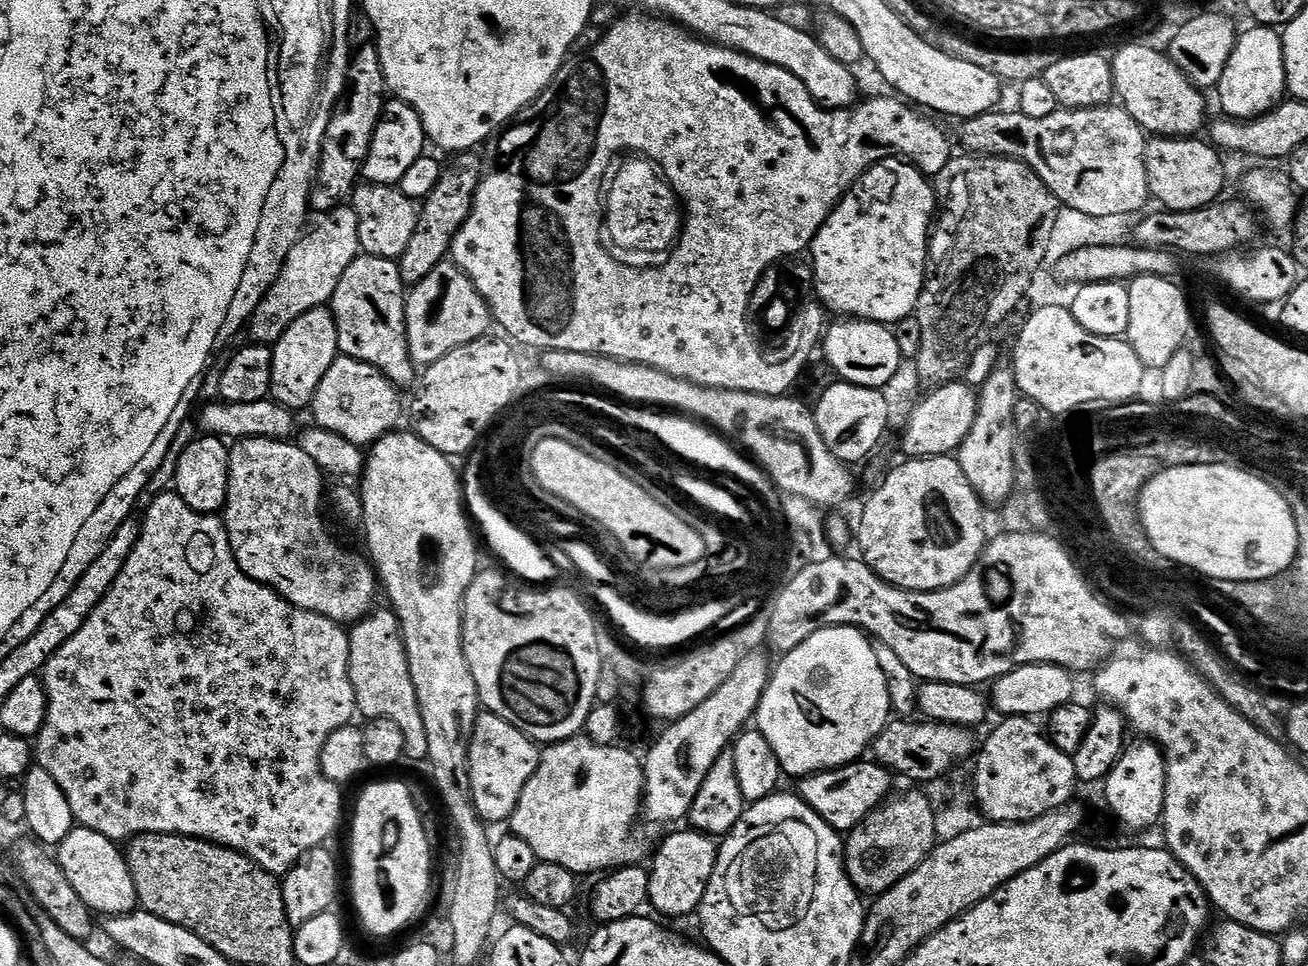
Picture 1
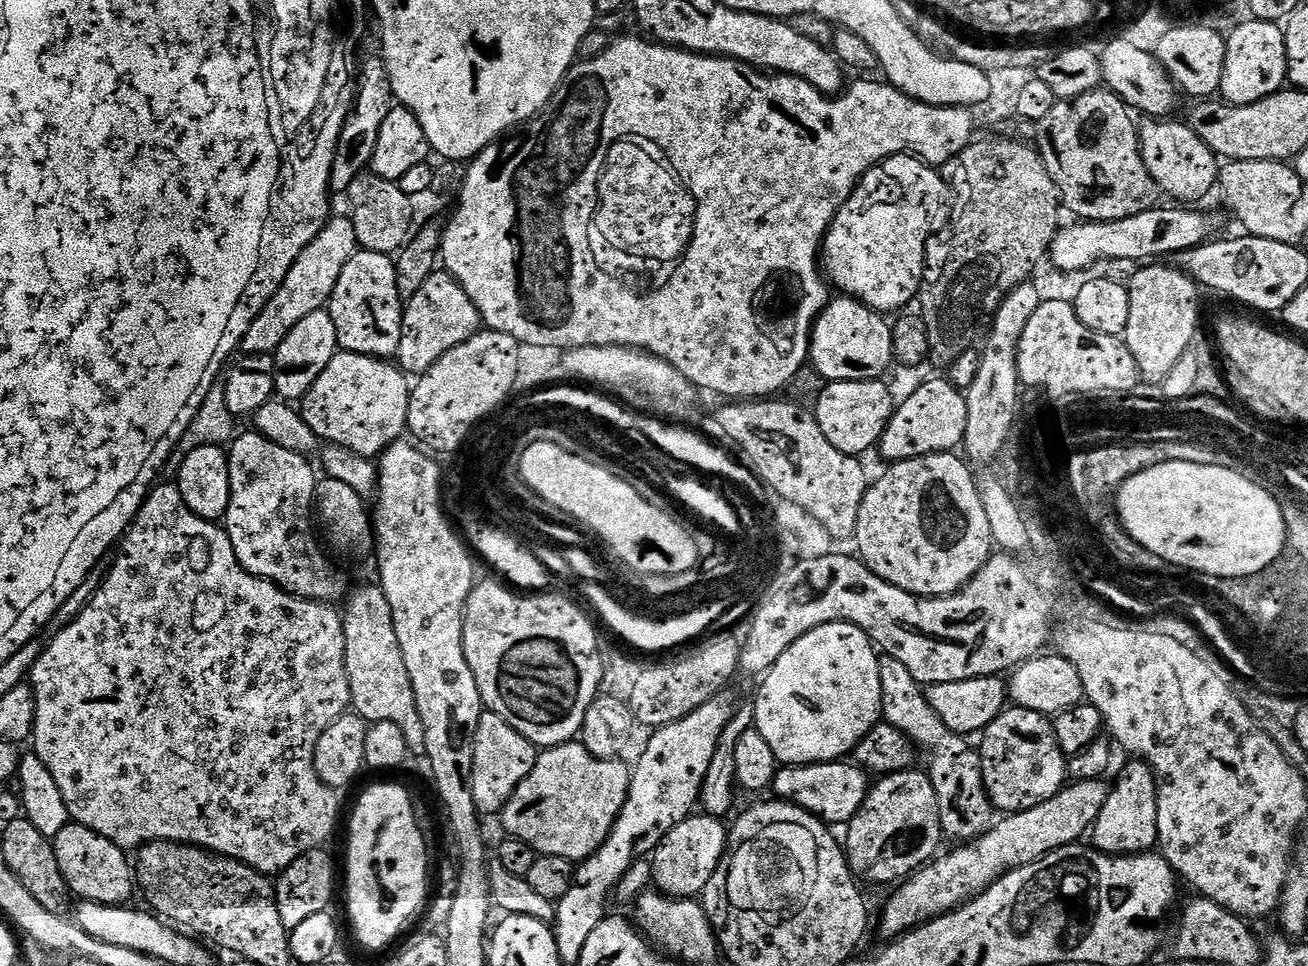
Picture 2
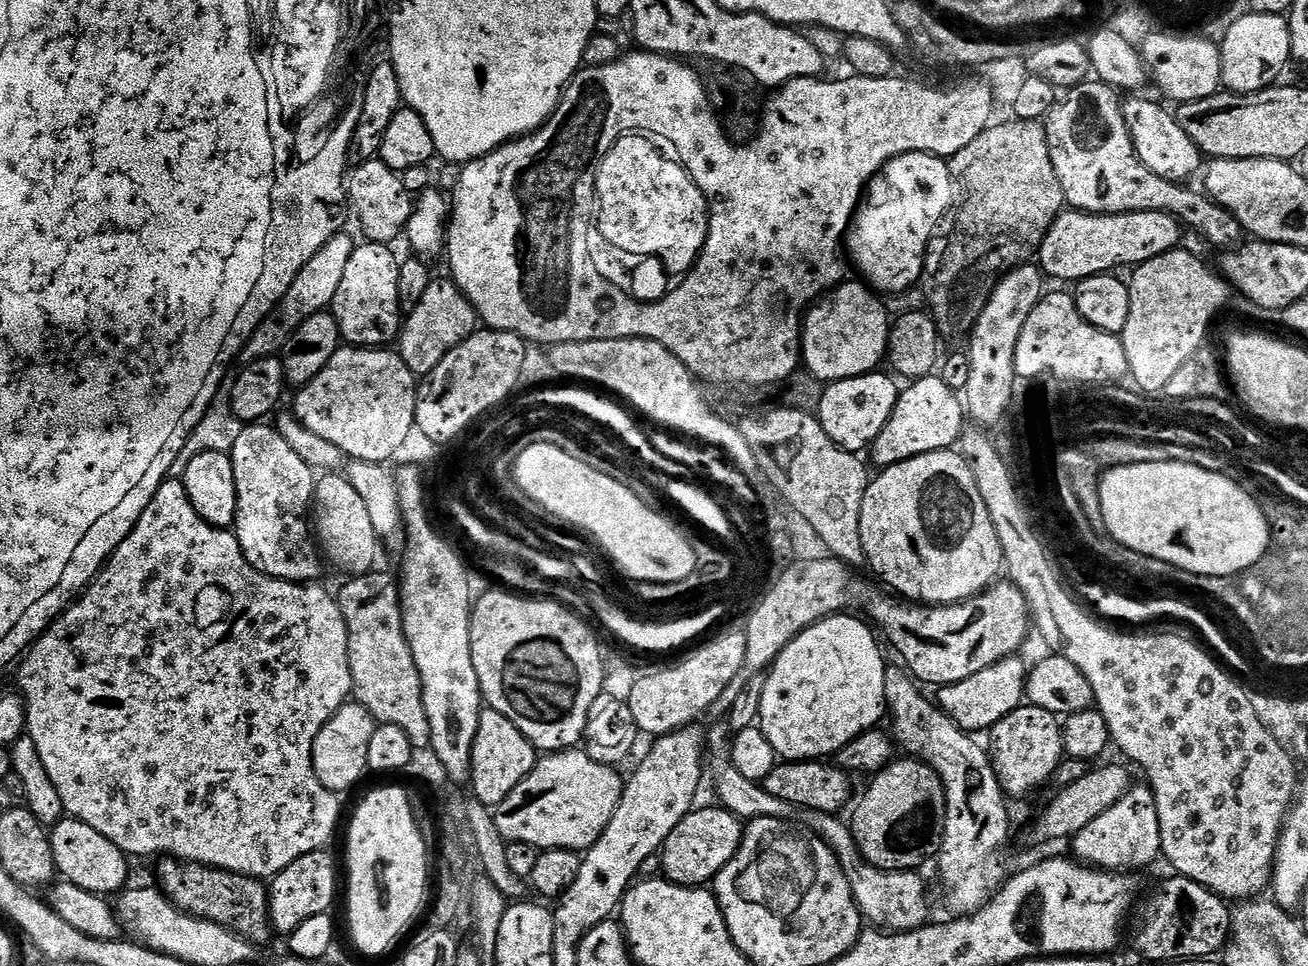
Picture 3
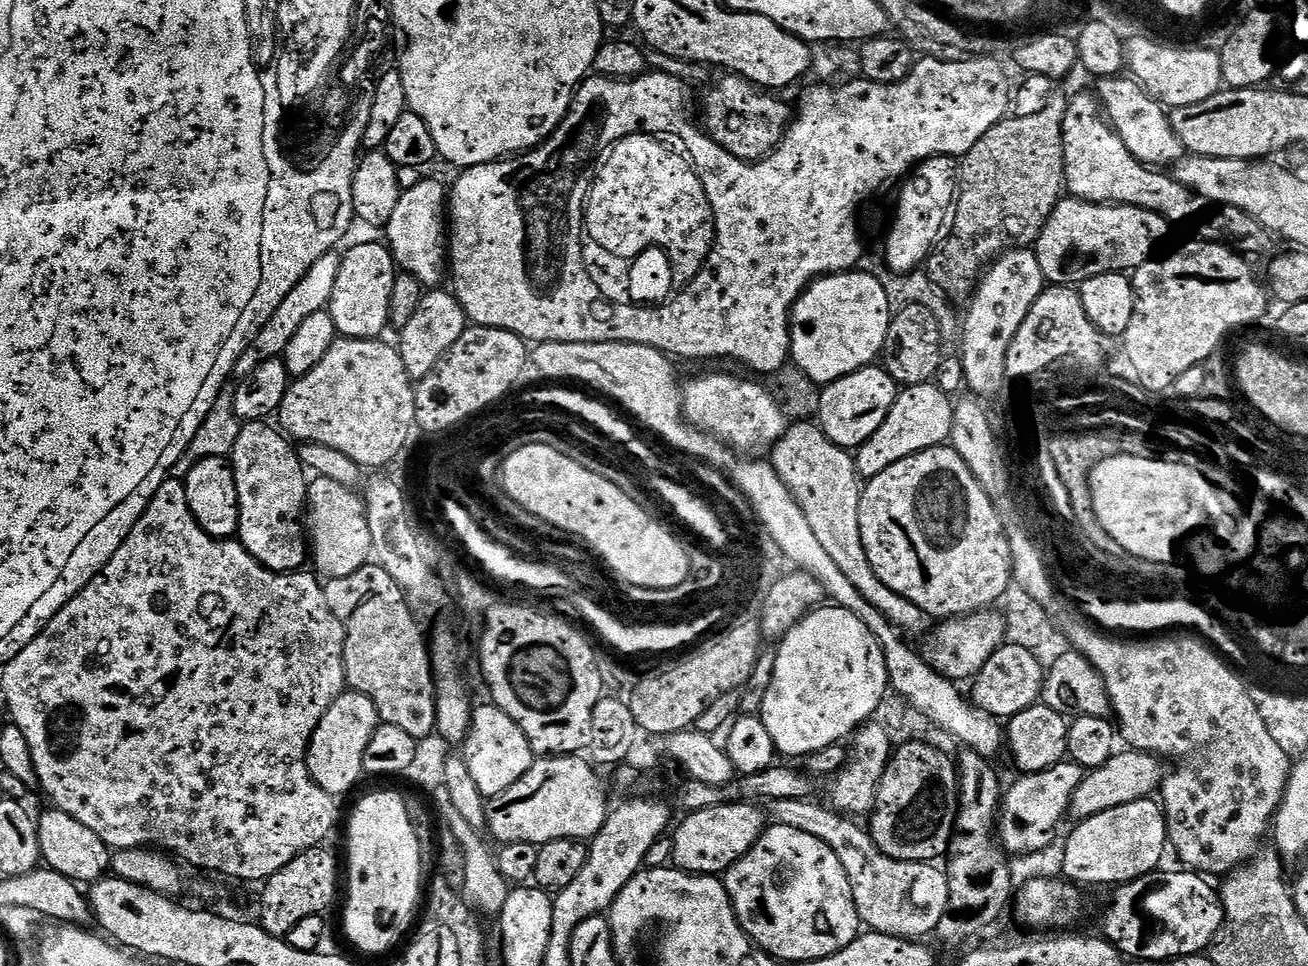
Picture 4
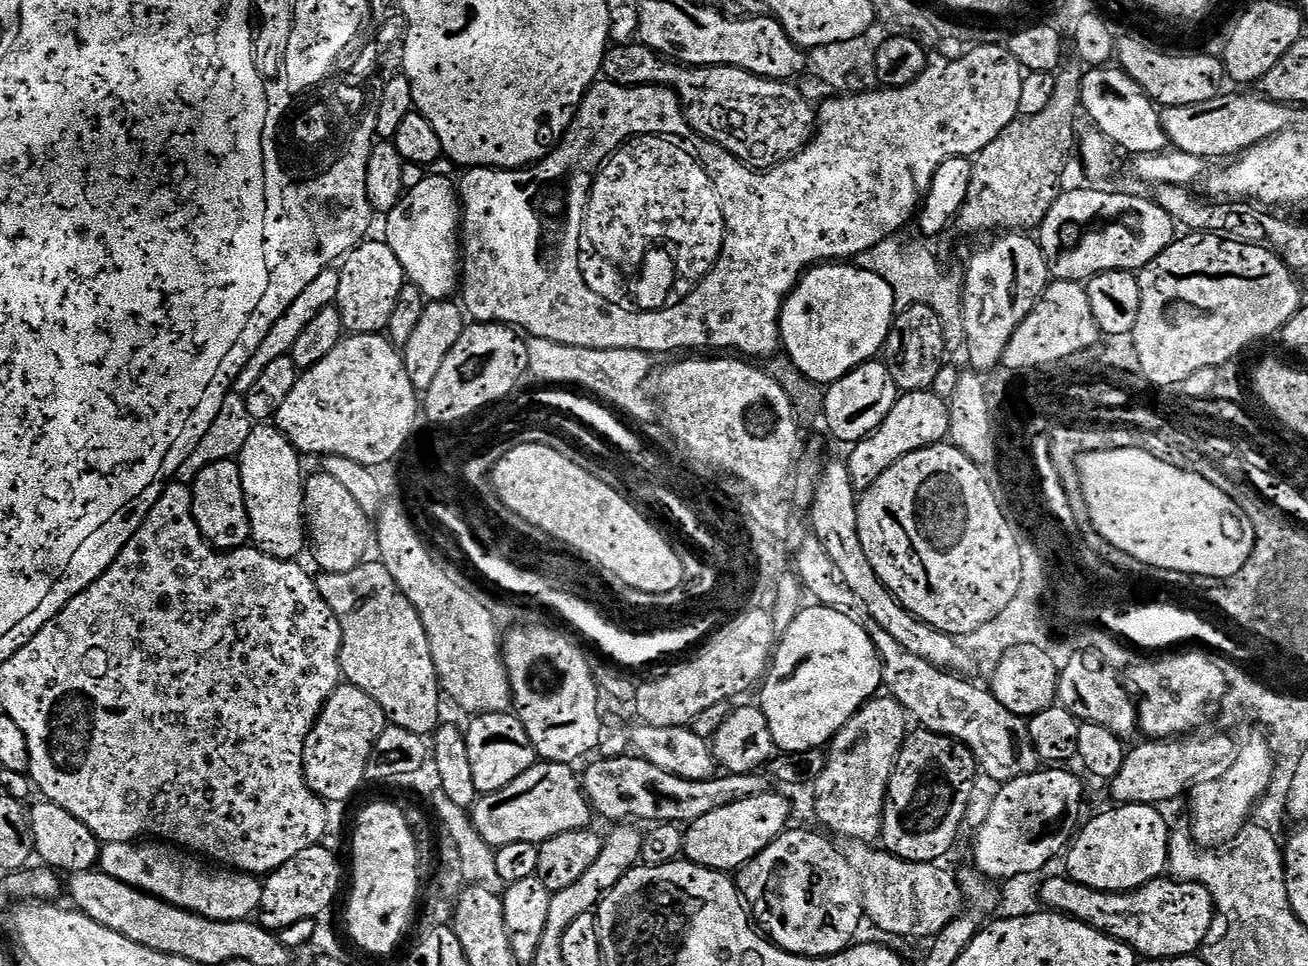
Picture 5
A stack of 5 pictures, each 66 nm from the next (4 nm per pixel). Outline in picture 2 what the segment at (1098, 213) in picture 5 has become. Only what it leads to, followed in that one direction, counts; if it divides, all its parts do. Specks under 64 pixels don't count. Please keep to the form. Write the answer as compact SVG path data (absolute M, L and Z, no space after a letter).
M1157 206L1149 212L1134 214L1130 218L1121 220L1072 222L1076 224L1070 225L1069 228L1068 225L1061 227L1057 232L1050 249L1050 261L1052 260L1053 266L1060 272L1084 272L1087 268L1094 267L1099 260L1144 260L1140 262L1148 262L1153 258L1168 258L1177 252L1185 252L1188 248L1196 248L1213 235L1212 224L1202 213L1192 212L1196 210L1188 206L1172 207L1176 208Z

